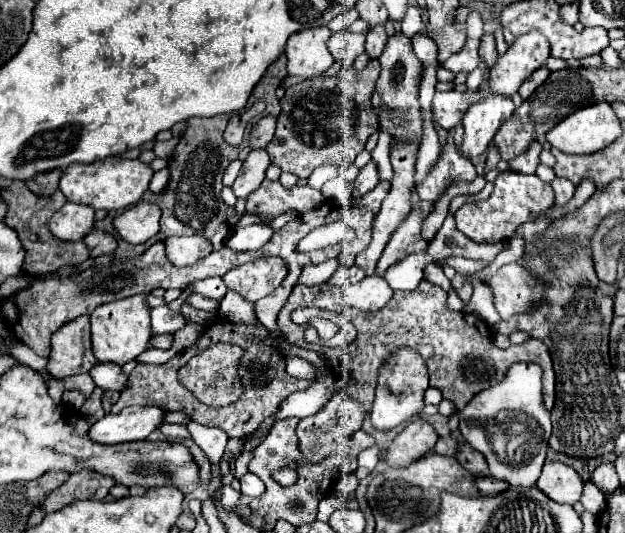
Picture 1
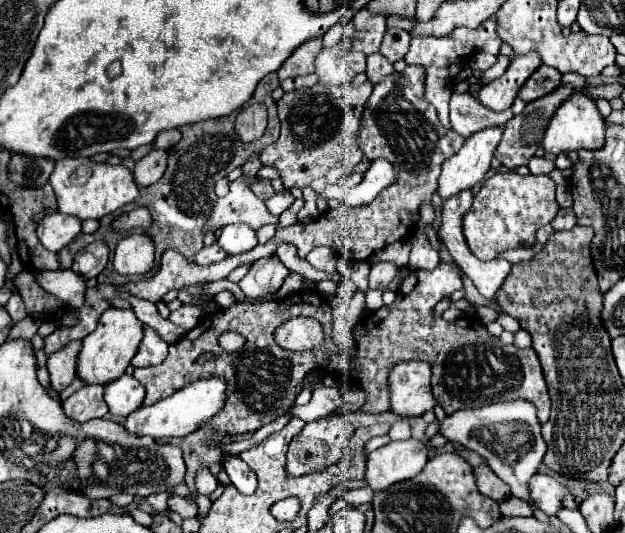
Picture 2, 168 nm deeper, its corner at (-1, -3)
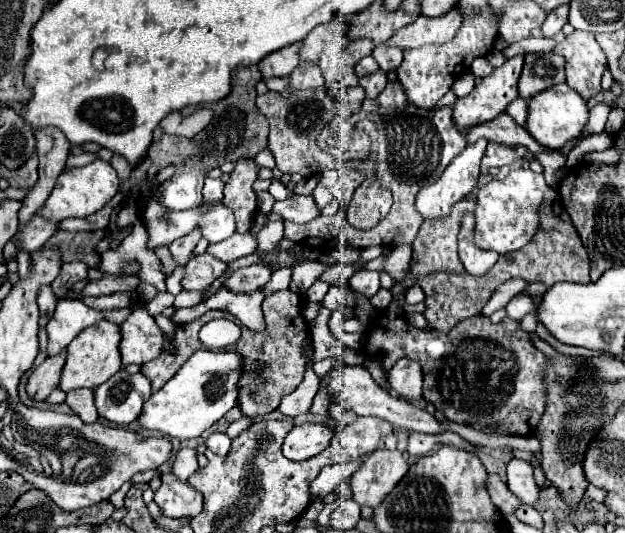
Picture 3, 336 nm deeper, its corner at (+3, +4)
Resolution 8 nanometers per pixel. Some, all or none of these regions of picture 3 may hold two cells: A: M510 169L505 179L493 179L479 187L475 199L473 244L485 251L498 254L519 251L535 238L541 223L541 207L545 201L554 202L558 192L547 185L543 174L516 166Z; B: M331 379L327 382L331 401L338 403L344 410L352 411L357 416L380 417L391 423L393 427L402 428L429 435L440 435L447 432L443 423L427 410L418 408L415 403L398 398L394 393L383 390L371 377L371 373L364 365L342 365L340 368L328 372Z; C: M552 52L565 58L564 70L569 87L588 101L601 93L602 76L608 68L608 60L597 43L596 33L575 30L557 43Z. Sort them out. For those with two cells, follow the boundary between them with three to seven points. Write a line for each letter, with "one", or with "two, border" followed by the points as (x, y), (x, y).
A: one
B: one
C: one

